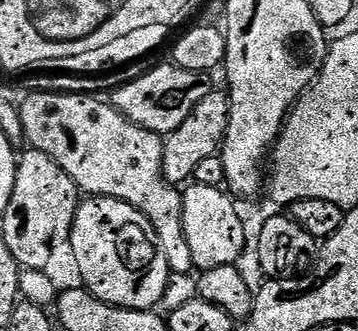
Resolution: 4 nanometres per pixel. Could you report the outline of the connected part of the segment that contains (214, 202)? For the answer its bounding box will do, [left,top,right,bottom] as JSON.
[182,182,247,273]

